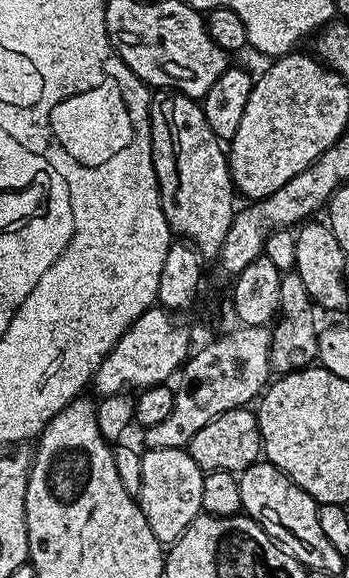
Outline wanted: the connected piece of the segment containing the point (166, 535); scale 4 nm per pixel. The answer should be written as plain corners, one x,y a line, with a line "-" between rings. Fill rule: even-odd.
157,448
144,449
141,454
141,492
137,501
145,520
149,520
149,528
153,528
153,536
164,544
178,540
181,532
189,528
189,524
202,511
201,484
202,470
192,460
186,449

